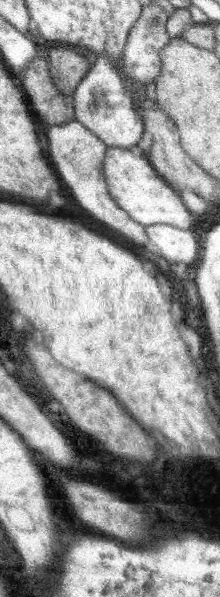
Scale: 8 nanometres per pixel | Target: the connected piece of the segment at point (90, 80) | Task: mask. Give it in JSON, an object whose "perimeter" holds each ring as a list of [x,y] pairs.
{"perimeter":[[[99,56],[92,64],[90,73],[82,79],[72,95],[75,120],[85,124],[95,135],[106,142],[106,147],[122,147],[128,150],[135,147],[144,131],[141,115],[133,106],[136,91],[130,87],[119,66],[112,64],[107,56]]]}

